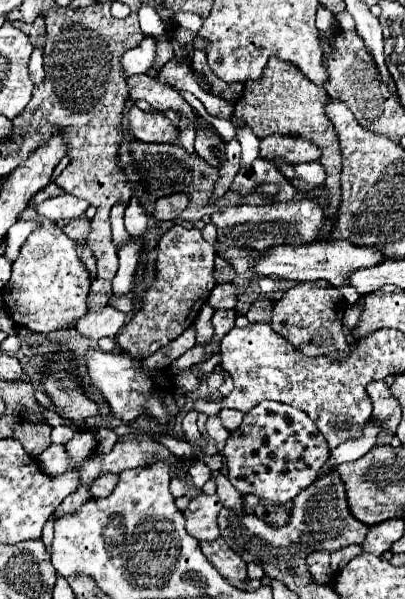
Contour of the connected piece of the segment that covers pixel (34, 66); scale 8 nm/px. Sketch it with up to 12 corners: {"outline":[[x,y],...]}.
{"outline":[[34,49],[28,75],[34,85],[44,81],[42,49]]}

